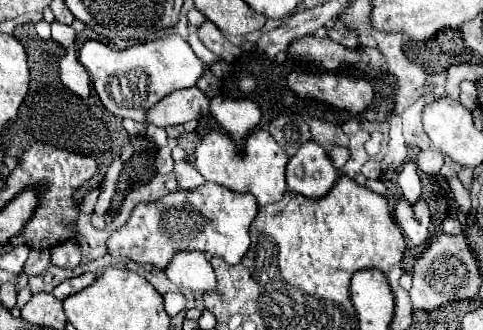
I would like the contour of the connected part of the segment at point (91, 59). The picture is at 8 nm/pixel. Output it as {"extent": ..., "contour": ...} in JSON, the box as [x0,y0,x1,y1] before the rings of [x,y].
{"extent":[79,35,205,123],"contour":[[[167,35],[163,39],[121,51],[111,49],[99,41],[87,41],[79,51],[79,61],[89,71],[91,83],[105,109],[117,117],[131,117],[139,123],[147,123],[147,111],[155,107],[163,97],[195,85],[205,69],[205,63],[179,35]]]}

